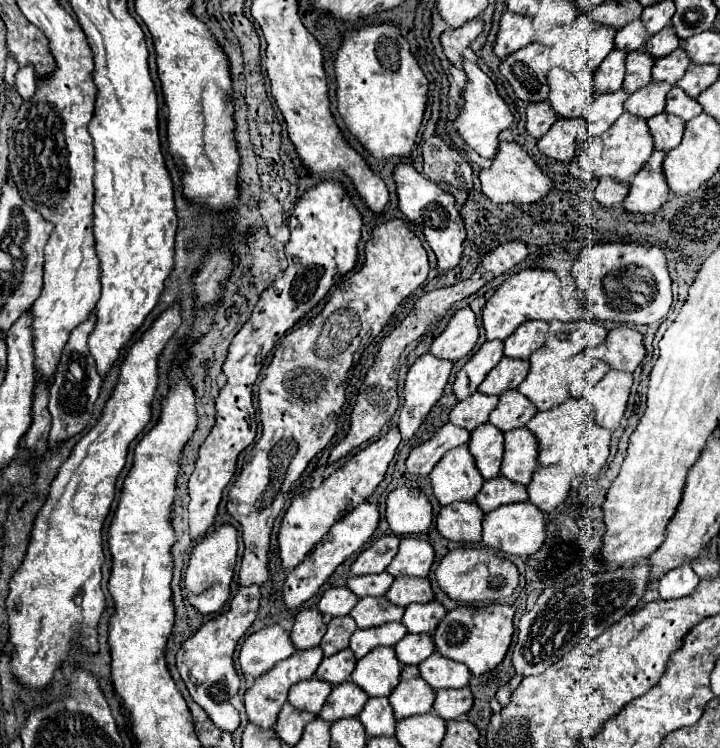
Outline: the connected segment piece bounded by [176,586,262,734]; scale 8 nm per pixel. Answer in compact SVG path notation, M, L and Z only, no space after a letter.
M248 586L240 588L238 594L232 598L232 604L226 612L222 612L218 618L206 622L194 636L190 636L184 646L182 646L182 660L180 660L180 650L176 654L176 666L178 672L192 696L194 702L198 702L208 718L218 726L224 728L224 732L234 732L240 726L240 714L232 706L232 698L238 692L240 678L234 670L234 650L238 640L248 632L252 622L258 616L260 608L260 588L258 586Z

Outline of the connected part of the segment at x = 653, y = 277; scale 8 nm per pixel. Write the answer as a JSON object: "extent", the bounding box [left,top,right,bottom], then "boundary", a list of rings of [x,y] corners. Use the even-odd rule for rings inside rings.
{"extent":[572,242,672,324],"boundary":[[[612,242],[586,248],[572,266],[572,278],[578,296],[584,296],[586,308],[598,322],[654,324],[668,314],[672,304],[666,258],[658,246]]]}

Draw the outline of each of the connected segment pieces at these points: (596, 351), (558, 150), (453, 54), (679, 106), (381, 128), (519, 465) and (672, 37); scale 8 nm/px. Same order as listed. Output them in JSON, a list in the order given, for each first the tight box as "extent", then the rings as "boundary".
[{"extent":[588,328,646,374],"boundary":[[[612,328],[602,344],[590,348],[588,354],[596,360],[604,360],[612,370],[622,370],[632,374],[644,360],[646,348],[642,344],[642,334],[634,328]]]},{"extent":[538,118,588,162],"boundary":[[[558,118],[554,126],[538,140],[538,150],[558,162],[570,162],[576,148],[588,138],[588,130],[582,118]]]},{"extent":[440,18,484,68],"boundary":[[[482,18],[476,20],[468,20],[468,24],[460,26],[460,28],[446,28],[440,36],[442,48],[446,58],[450,60],[450,64],[454,64],[456,68],[460,68],[462,64],[462,50],[470,46],[470,42],[476,40],[476,36],[482,32],[484,22]]]},{"extent":[666,86,702,122],"boundary":[[[674,86],[674,88],[668,92],[666,112],[682,118],[684,122],[688,122],[688,120],[696,118],[696,116],[702,112],[702,106],[700,106],[694,98],[690,98],[682,88]]]},{"extent":[334,24,428,162],"boundary":[[[372,24],[348,32],[334,60],[334,74],[338,112],[352,138],[378,162],[408,158],[424,118],[428,80],[398,28]]]},{"extent":[500,428,538,486],"boundary":[[[528,428],[504,434],[504,458],[500,474],[512,482],[526,486],[538,468],[538,444]]]},{"extent":[644,28,680,60],"boundary":[[[664,28],[646,40],[644,50],[648,50],[652,54],[652,58],[658,60],[658,58],[664,58],[670,52],[674,52],[678,46],[680,46],[680,42],[678,42],[676,32],[672,32],[672,28]]]}]

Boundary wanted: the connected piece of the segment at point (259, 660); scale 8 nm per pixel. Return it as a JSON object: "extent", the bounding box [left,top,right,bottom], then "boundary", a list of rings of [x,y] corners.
{"extent":[240,624,296,676],"boundary":[[[278,624],[262,628],[248,636],[240,650],[240,668],[246,676],[262,676],[272,670],[278,662],[290,658],[296,652],[290,634]]]}

